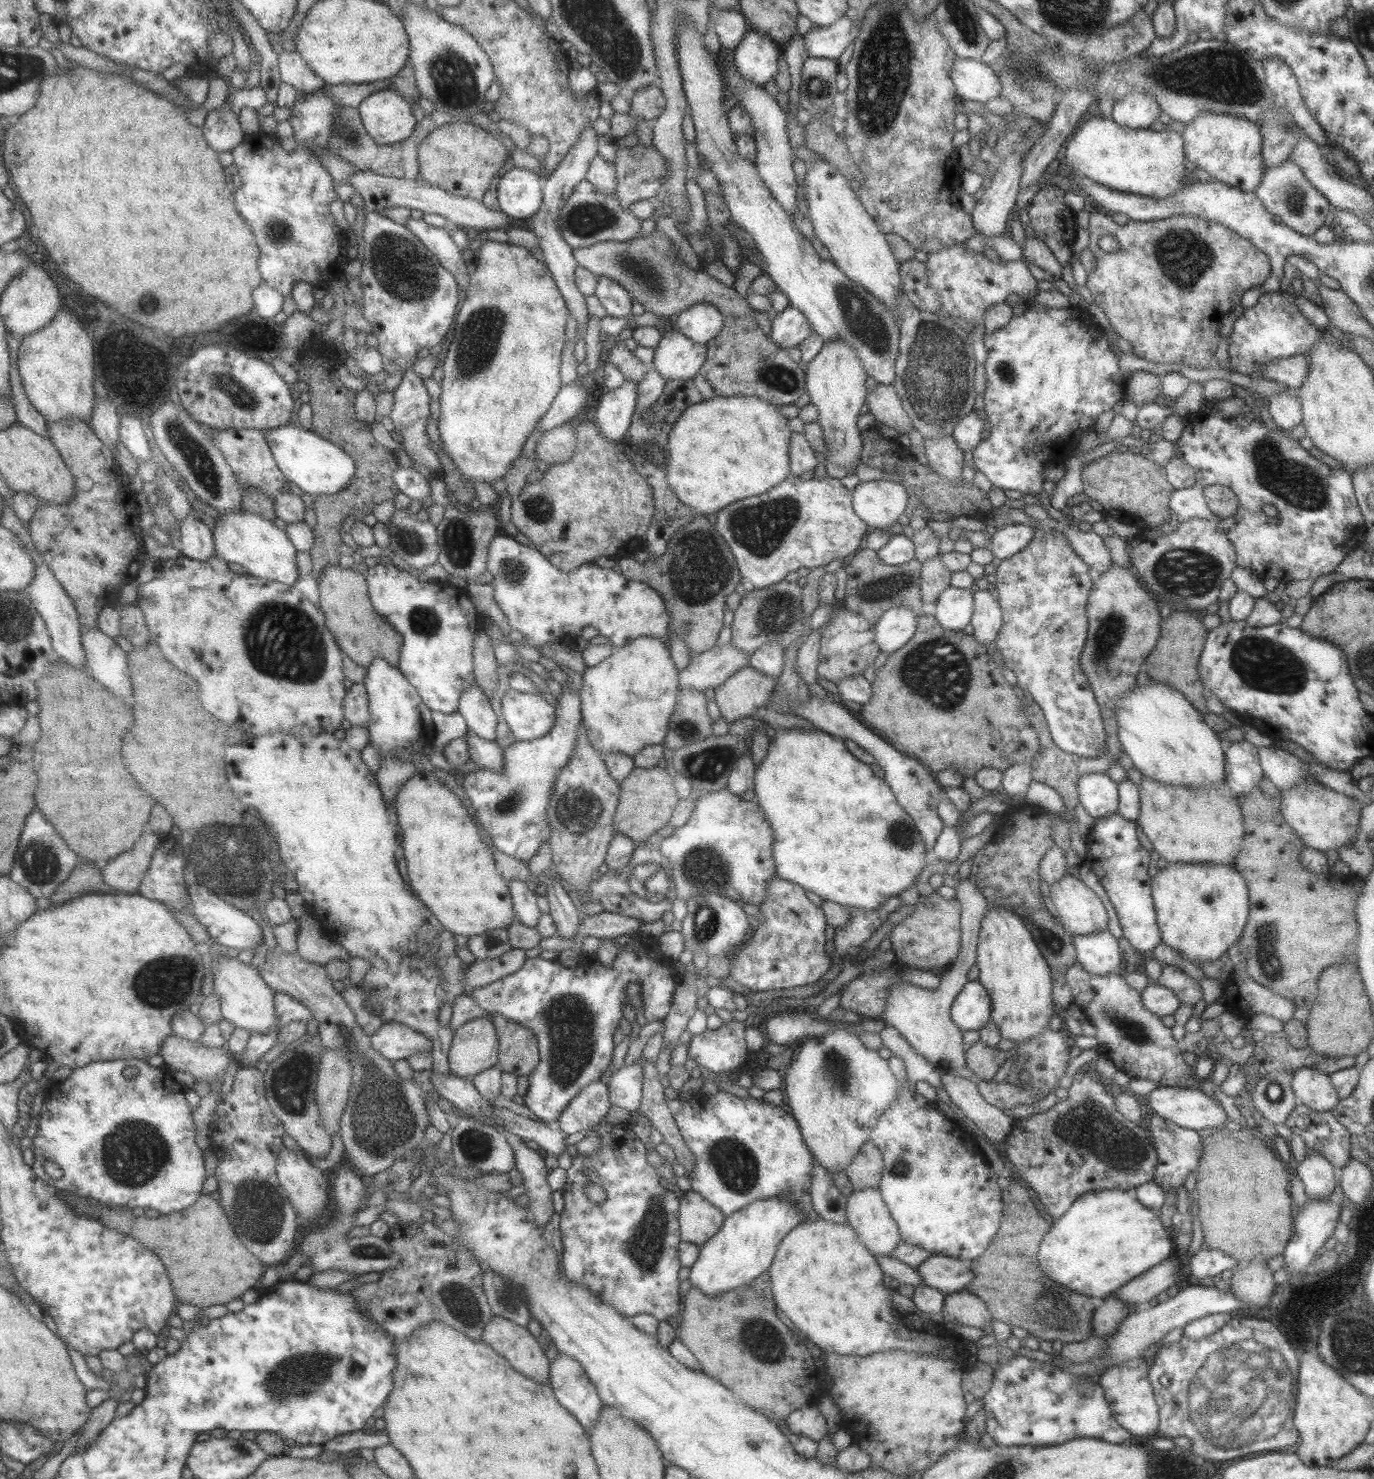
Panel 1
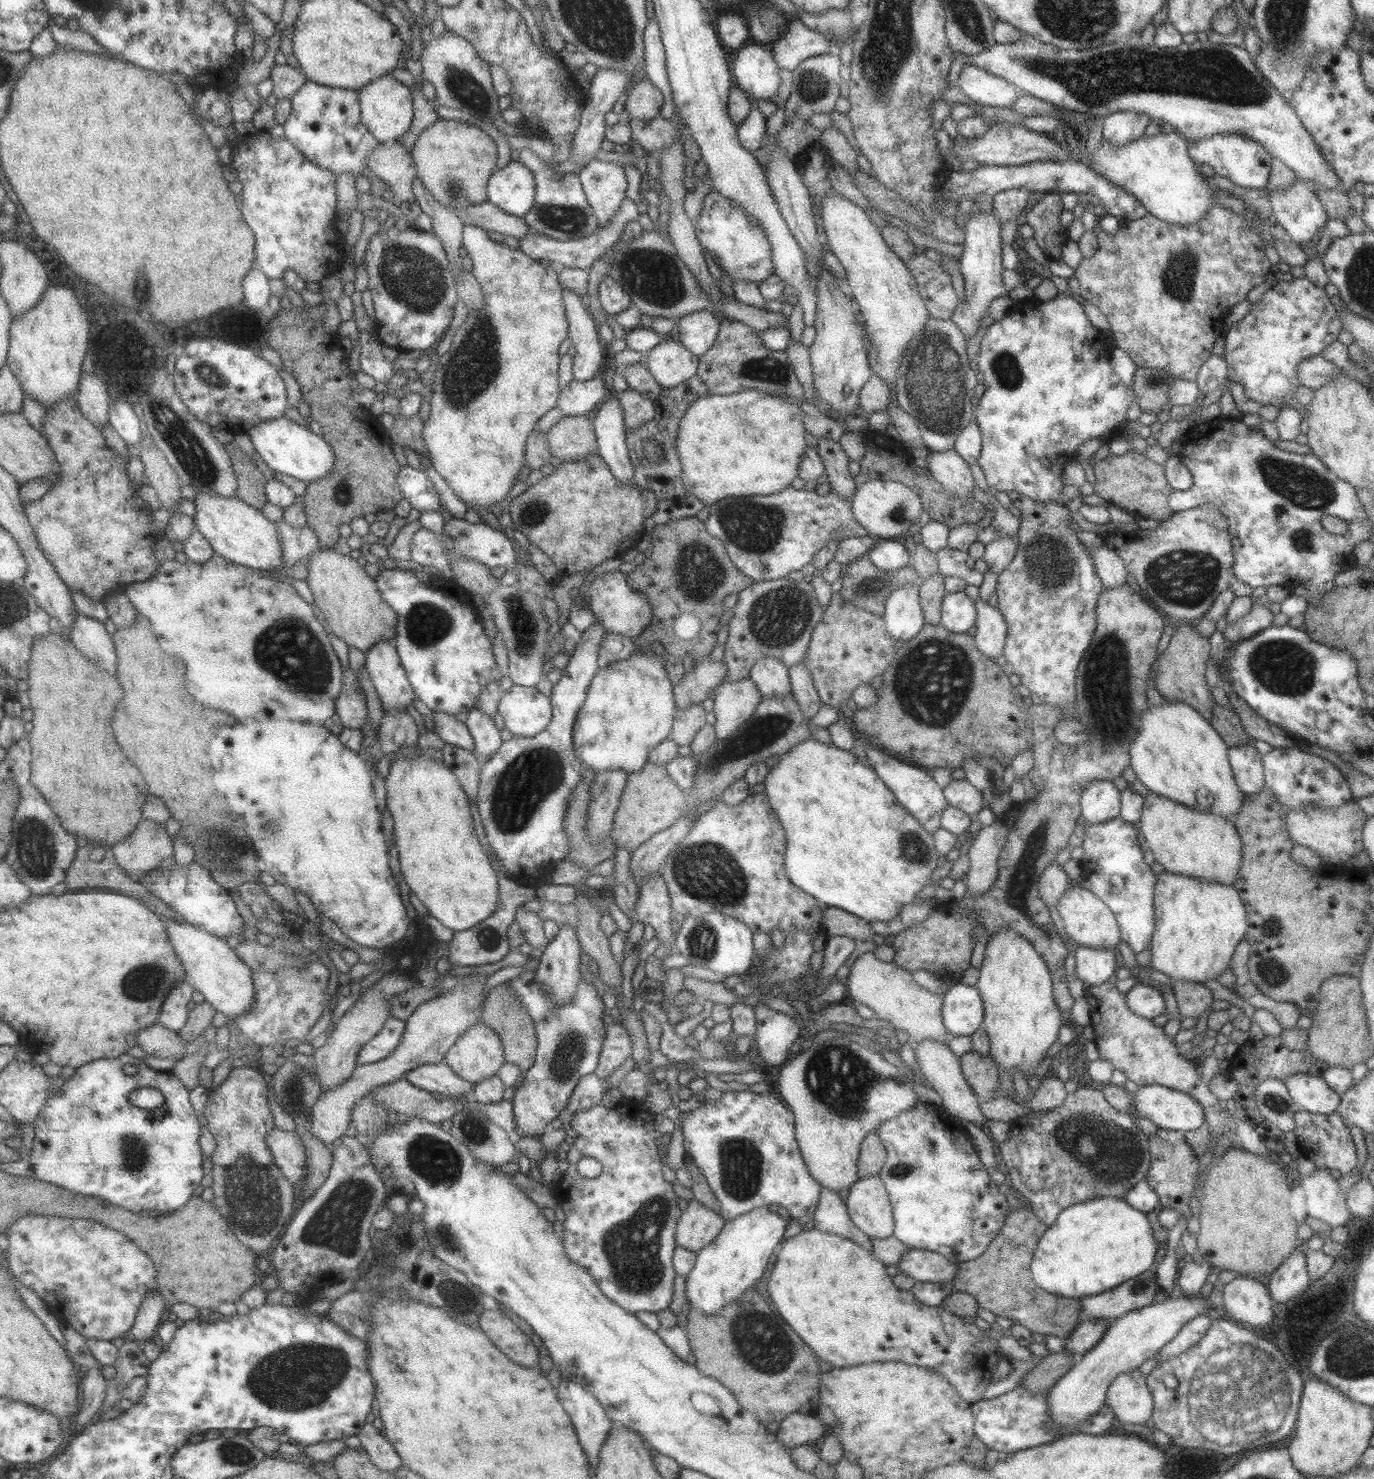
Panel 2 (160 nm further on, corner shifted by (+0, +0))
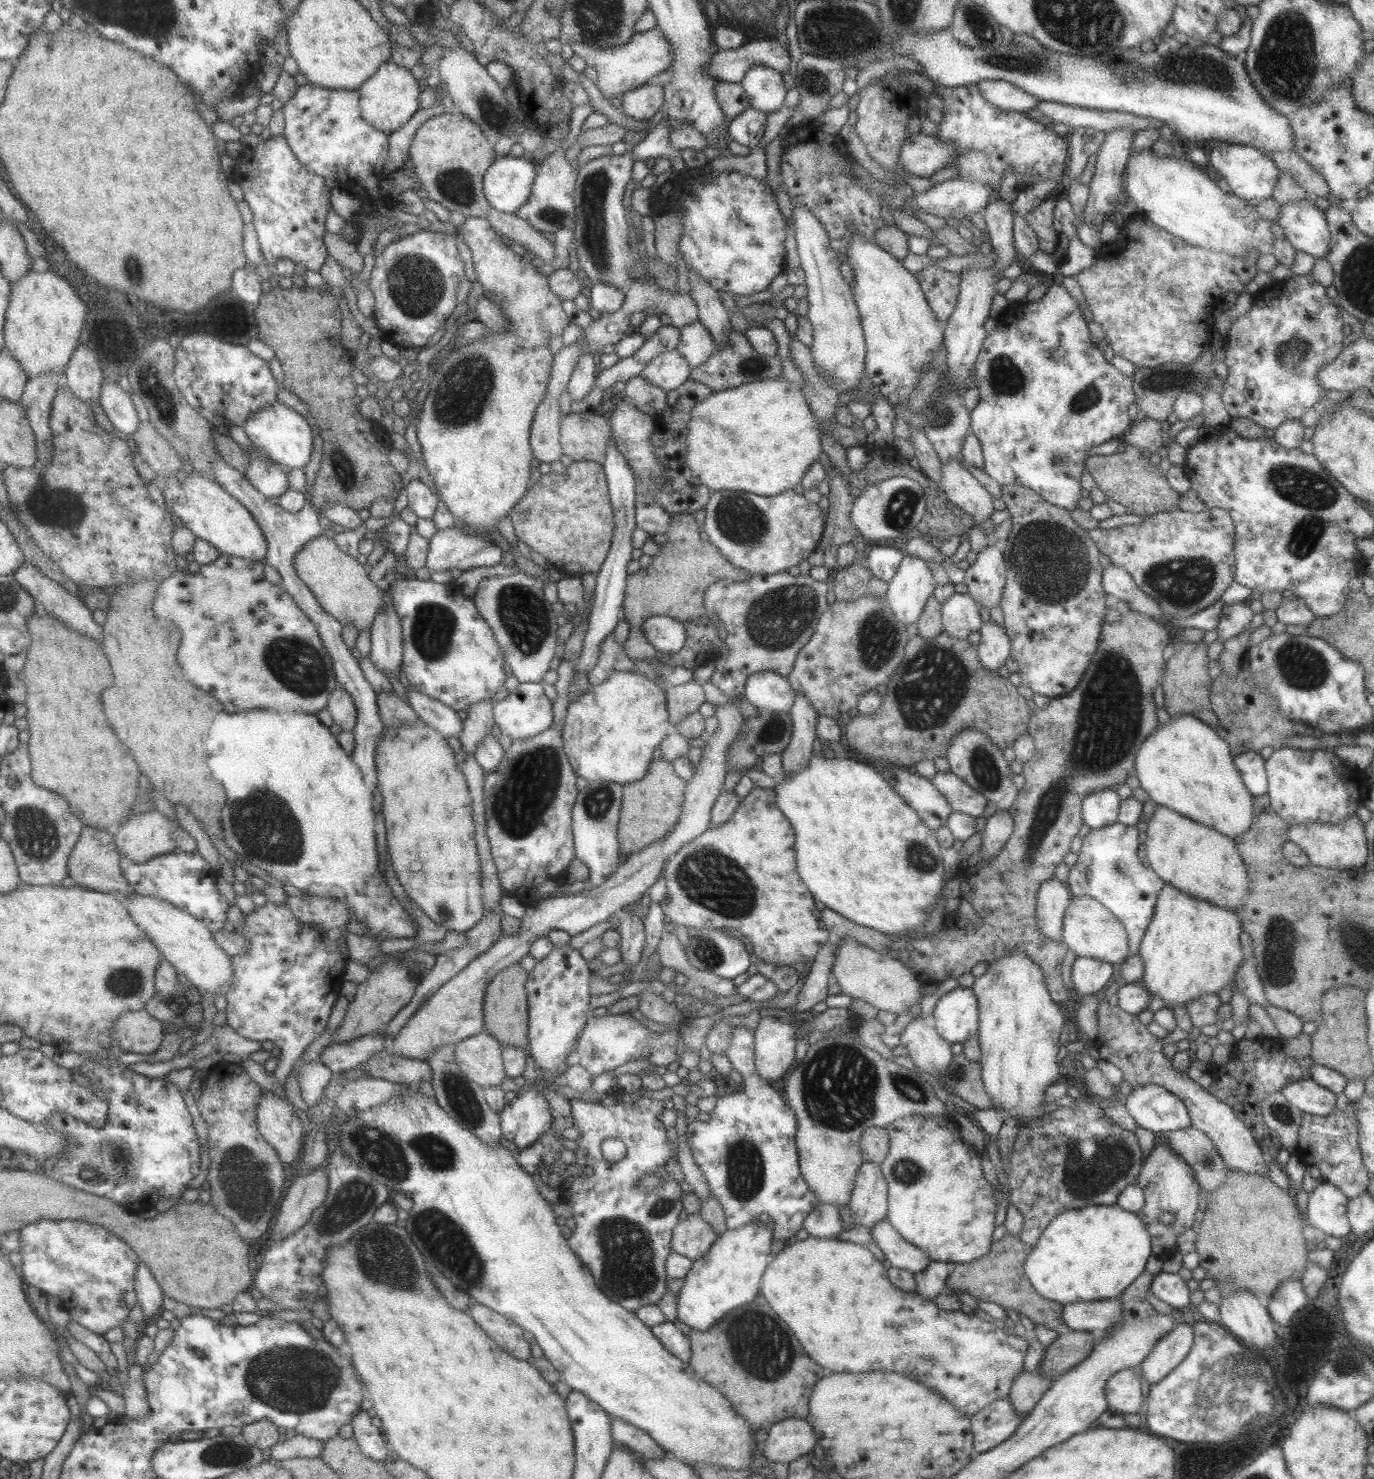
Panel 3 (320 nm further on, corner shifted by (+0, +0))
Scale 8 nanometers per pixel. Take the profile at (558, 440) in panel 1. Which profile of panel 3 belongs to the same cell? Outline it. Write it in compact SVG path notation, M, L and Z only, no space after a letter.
M591 410L570 412L560 418L560 448L563 455L574 461L597 460L601 463L607 451L608 444L612 444L612 430L608 419L593 414Z

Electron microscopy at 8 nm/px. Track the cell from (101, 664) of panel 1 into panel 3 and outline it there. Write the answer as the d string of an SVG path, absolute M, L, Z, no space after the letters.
M30 561L23 563L13 575L17 582L20 582L21 586L24 586L37 600L37 604L43 612L60 618L80 633L88 634L91 638L97 640L103 640L104 625L99 625L93 620L92 609L85 604L85 601L79 595L69 592L60 582L49 578L49 575L46 575Z

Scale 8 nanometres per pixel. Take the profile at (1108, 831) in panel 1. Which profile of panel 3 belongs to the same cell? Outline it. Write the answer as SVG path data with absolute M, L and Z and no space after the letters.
M1113 823L1090 829L1083 836L1074 864L1069 867L1067 886L1072 896L1087 896L1100 902L1123 925L1127 934L1128 957L1138 952L1141 938L1155 910L1157 895L1164 882L1137 857L1139 832L1134 826Z

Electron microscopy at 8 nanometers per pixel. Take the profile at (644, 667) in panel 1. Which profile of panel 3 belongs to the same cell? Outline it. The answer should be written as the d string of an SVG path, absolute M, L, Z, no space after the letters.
M615 671L611 677L599 685L590 688L567 705L564 728L561 728L562 747L573 772L584 778L587 783L594 780L615 782L621 786L641 780L650 762L655 760L653 750L670 733L675 733L665 705L665 692L657 686L656 680L650 680L641 674Z

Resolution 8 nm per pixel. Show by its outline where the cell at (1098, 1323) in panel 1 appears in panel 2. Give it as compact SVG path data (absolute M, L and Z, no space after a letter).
M1089 1318L1081 1320L1064 1339L1062 1350L1071 1354L1084 1355L1092 1346L1101 1340L1102 1334L1106 1332L1109 1322L1102 1318Z

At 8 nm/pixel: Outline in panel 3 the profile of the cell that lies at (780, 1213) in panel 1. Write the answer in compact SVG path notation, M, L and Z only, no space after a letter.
M760 1220L720 1234L701 1258L692 1261L677 1293L676 1319L703 1332L733 1308L751 1302L760 1292L763 1272L770 1263L772 1232L769 1224Z

